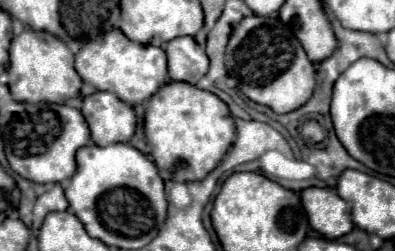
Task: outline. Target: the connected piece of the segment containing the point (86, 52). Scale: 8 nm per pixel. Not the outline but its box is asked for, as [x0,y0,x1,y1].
[64,28,166,104]

